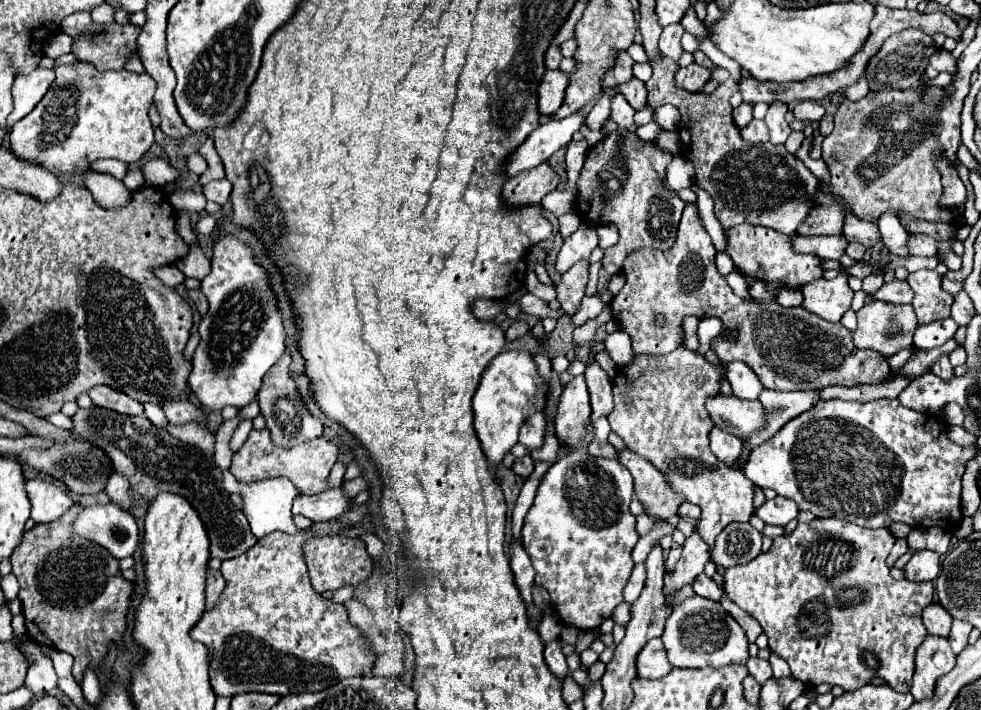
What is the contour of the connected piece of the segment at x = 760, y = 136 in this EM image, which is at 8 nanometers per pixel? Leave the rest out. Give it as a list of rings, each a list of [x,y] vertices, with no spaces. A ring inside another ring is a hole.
[[[751,120],[751,124],[741,130],[741,136],[747,142],[765,142],[769,140],[769,130],[763,120]]]

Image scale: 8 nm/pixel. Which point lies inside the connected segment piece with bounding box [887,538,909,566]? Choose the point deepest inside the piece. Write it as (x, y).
(900, 548)

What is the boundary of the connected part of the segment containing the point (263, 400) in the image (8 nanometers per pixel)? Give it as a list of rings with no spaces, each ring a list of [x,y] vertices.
[[[283,354],[281,362],[277,362],[277,366],[273,366],[273,370],[269,370],[269,374],[265,374],[263,386],[257,394],[261,414],[265,416],[267,428],[271,432],[271,440],[275,446],[281,446],[281,448],[293,448],[297,444],[305,444],[309,440],[315,440],[323,434],[321,420],[313,418],[307,412],[307,408],[305,408],[305,404],[303,404],[303,400],[295,388],[295,382],[289,376],[289,364],[291,364],[289,354]]]

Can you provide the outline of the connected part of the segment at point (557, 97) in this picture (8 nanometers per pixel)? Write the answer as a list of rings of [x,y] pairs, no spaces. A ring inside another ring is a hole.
[[[547,70],[545,78],[541,80],[539,86],[539,110],[541,114],[555,114],[563,100],[565,100],[565,90],[569,86],[569,74],[563,70]]]

